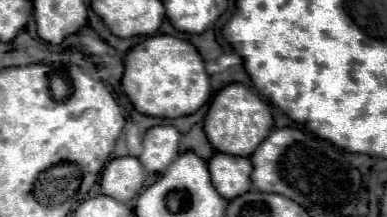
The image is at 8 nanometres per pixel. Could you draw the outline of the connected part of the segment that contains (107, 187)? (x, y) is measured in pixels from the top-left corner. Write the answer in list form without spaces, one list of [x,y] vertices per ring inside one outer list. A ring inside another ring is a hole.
[[[137,157],[113,159],[101,175],[101,191],[117,201],[131,201],[145,181],[145,169]]]

